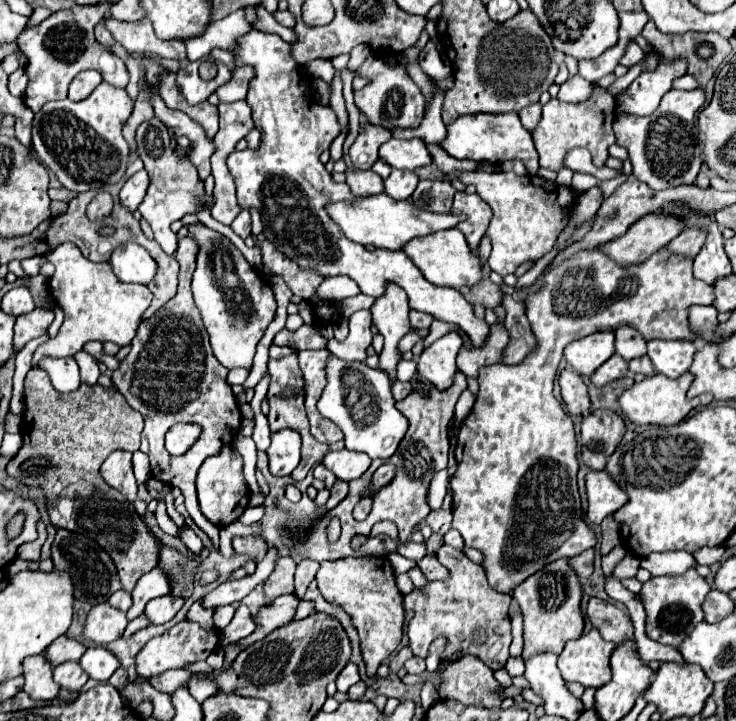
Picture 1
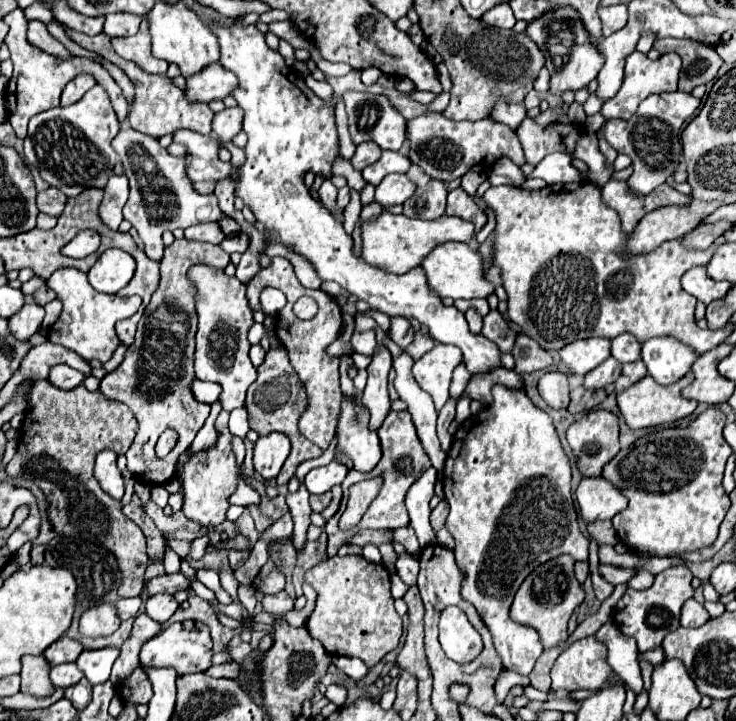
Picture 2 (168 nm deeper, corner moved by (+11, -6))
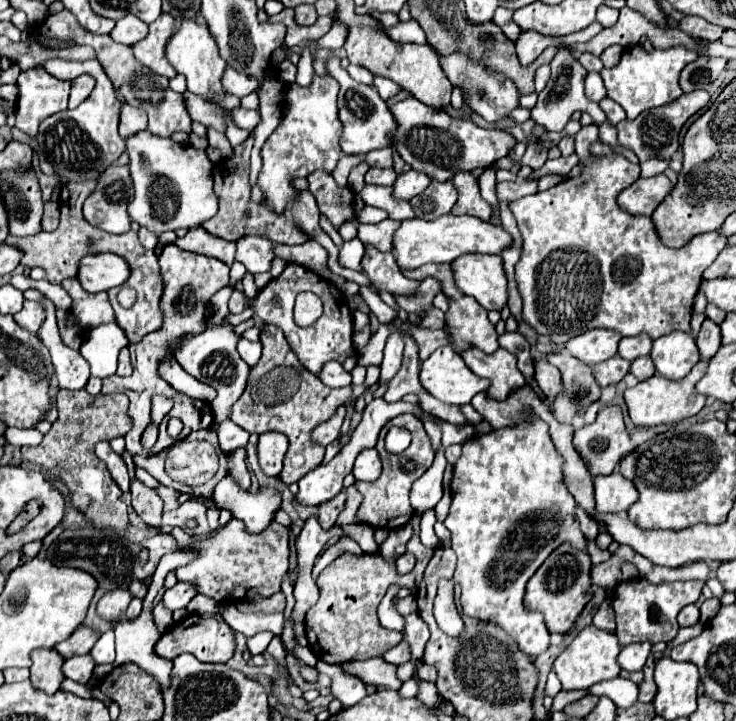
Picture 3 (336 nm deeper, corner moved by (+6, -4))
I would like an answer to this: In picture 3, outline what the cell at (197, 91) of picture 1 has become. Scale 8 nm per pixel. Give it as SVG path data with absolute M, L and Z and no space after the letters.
M228 66L228 68L224 70L224 74L222 74L222 90L224 90L226 94L234 94L234 96L242 98L242 96L254 92L258 86L260 86L260 84L258 84L256 78L250 78L250 76L246 76L246 74L240 74L240 72L236 72L236 70L230 68L230 66Z

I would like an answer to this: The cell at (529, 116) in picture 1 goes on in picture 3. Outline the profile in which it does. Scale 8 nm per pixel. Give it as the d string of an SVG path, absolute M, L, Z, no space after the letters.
M450 54L450 56L440 56L440 66L448 80L454 86L464 88L464 98L472 110L476 110L486 122L498 122L506 118L514 108L518 108L520 94L514 88L512 80L506 80L504 76L498 76L498 72L490 72L474 62L470 62L464 54Z

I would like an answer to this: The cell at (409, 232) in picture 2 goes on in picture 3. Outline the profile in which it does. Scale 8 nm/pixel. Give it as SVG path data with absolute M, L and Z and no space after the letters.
M444 214L436 220L404 220L400 228L394 232L392 252L402 270L414 270L424 264L442 264L452 262L462 252L480 252L480 254L500 254L502 248L510 246L512 238L502 226L494 226L484 220L476 220L474 216L454 216Z

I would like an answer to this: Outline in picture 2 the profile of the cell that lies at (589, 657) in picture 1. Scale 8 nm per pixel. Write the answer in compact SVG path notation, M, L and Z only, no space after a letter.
M595 636L573 642L561 652L551 668L553 690L599 688L611 676L607 666L607 648Z

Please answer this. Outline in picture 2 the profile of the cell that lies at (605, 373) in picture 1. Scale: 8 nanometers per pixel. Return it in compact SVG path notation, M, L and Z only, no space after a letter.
M611 356L585 376L583 386L589 388L589 390L599 390L599 388L605 388L605 386L613 384L619 376L621 376L621 364Z

